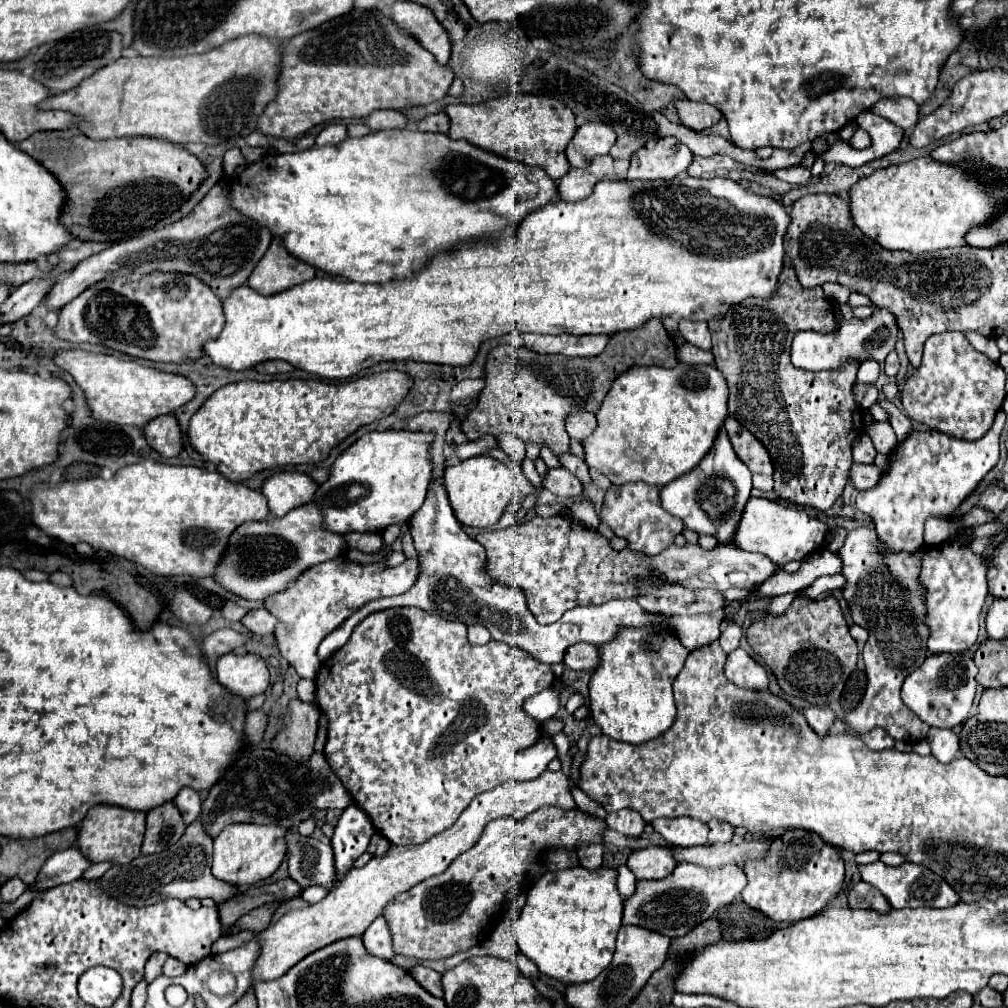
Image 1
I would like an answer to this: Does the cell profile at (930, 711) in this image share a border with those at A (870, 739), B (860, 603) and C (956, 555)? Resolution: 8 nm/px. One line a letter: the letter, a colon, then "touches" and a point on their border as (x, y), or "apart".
A: apart
B: touches (905, 703)
C: touches (951, 652)

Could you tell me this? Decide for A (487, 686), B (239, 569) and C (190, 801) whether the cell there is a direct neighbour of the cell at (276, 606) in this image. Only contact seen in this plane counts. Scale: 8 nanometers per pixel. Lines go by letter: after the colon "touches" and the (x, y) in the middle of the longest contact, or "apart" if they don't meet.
A: touches (318, 670)
B: touches (302, 574)
C: apart

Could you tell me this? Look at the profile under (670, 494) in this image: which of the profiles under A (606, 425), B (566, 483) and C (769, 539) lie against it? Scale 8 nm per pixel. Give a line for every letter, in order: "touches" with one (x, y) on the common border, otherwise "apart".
A: touches (698, 462)
B: apart
C: touches (739, 519)

